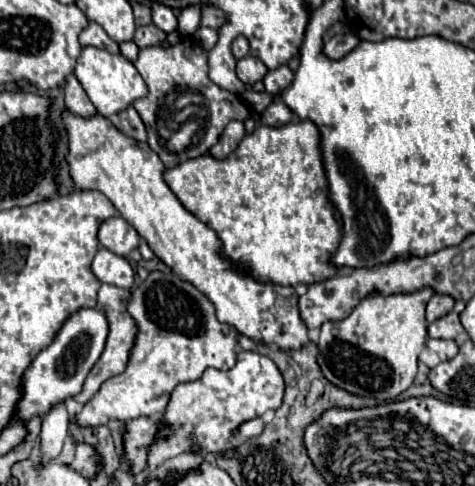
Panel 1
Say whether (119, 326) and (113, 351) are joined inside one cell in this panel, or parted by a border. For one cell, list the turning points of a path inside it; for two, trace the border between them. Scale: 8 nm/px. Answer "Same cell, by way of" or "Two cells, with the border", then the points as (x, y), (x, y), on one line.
Same cell, by way of (128, 342)

